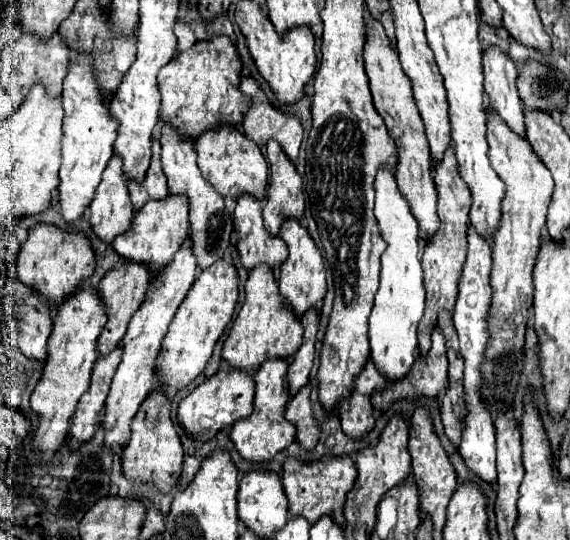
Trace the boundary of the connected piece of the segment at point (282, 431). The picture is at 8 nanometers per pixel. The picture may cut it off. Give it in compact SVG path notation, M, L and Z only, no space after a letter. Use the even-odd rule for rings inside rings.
M271 357L255 373L257 393L255 393L255 401L253 401L253 413L249 417L239 419L231 431L231 439L233 439L235 447L239 449L243 459L247 459L247 461L253 461L253 463L269 461L275 457L275 453L279 453L281 449L289 447L295 441L297 429L291 421L285 419L285 407L289 401L287 367L289 367L287 359L273 359Z

